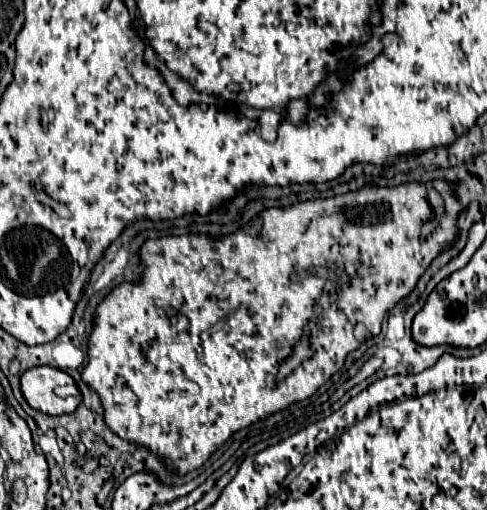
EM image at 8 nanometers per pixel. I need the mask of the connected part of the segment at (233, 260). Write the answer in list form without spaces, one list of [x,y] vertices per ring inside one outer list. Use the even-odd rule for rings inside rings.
[[[446,179],[402,183],[396,187],[366,183],[358,191],[330,199],[270,207],[264,211],[264,225],[258,237],[238,229],[222,239],[190,233],[144,241],[140,247],[140,281],[120,283],[96,307],[96,319],[88,339],[88,365],[82,371],[82,381],[100,395],[104,421],[110,431],[130,443],[146,447],[176,475],[186,475],[198,469],[238,429],[314,395],[336,371],[342,369],[346,355],[360,347],[360,341],[354,337],[356,323],[364,323],[370,335],[378,335],[386,313],[398,301],[408,297],[428,265],[456,243],[456,219],[462,211],[462,205],[456,199],[456,189],[458,181]],[[428,185],[438,189],[450,219],[446,219],[444,227],[438,227],[426,241],[420,241],[422,225],[434,219],[434,205],[428,201],[426,191]],[[376,201],[386,201],[390,205],[378,225],[358,227],[356,223],[348,223],[340,213],[346,205],[354,207]],[[326,279],[336,281],[336,289],[330,291],[332,307],[318,317],[310,339],[314,353],[286,379],[276,383],[276,343],[278,339],[298,339],[302,327],[314,315],[314,305],[322,297],[322,285],[326,285]]]

